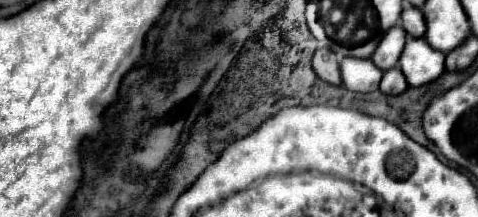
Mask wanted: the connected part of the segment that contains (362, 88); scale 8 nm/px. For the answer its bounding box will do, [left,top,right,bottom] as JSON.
[341,57,383,93]

